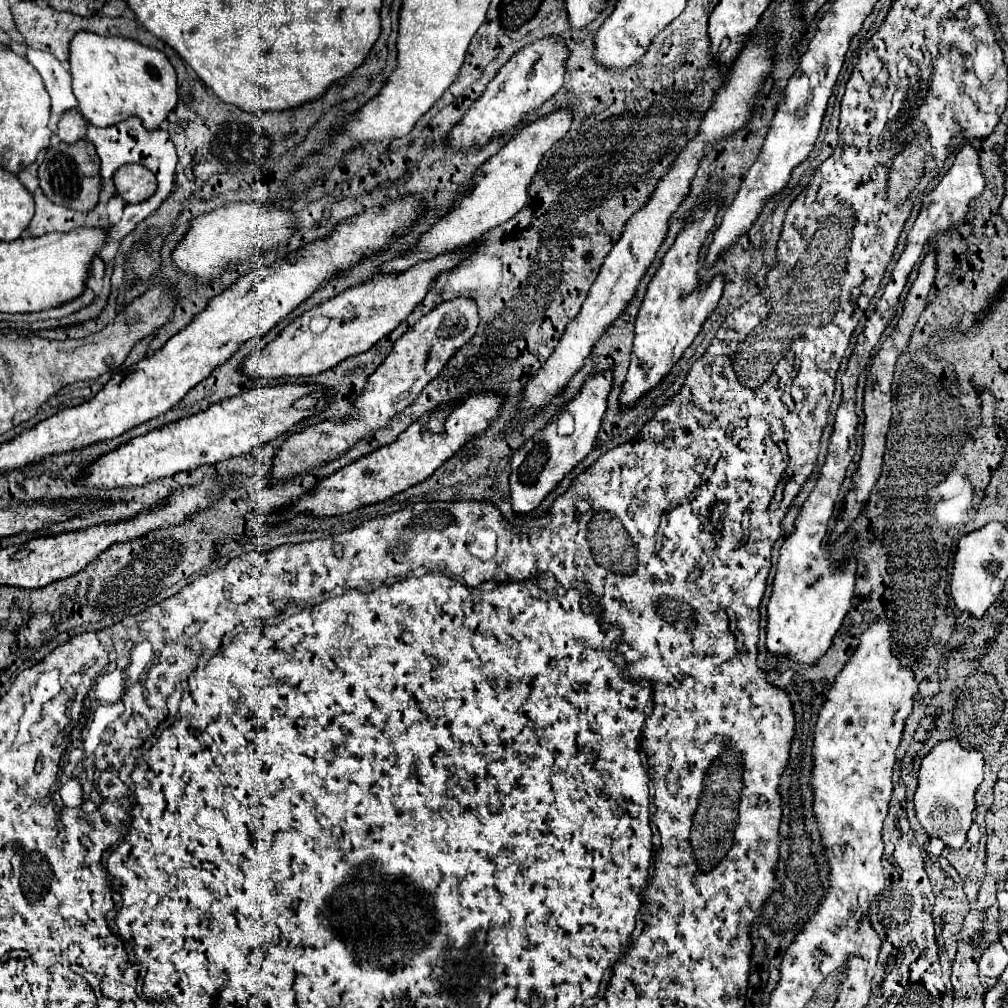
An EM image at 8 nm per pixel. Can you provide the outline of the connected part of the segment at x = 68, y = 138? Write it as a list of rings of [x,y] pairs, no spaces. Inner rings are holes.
[[[76,110],[64,112],[60,122],[58,122],[58,136],[66,144],[74,144],[80,138],[86,138],[86,122],[84,122],[84,118]]]

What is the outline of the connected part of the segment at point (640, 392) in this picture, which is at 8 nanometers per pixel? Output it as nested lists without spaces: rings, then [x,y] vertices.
[[[700,206],[694,212],[692,224],[688,224],[676,238],[674,246],[666,252],[662,266],[656,276],[648,284],[648,292],[642,300],[638,318],[634,322],[634,346],[630,354],[630,368],[620,392],[620,408],[632,408],[640,398],[644,398],[652,388],[660,384],[660,380],[672,370],[672,366],[682,358],[684,350],[692,344],[696,334],[700,332],[706,318],[716,308],[722,294],[722,276],[716,276],[706,288],[692,290],[698,286],[698,254],[700,248],[714,226],[716,206]]]

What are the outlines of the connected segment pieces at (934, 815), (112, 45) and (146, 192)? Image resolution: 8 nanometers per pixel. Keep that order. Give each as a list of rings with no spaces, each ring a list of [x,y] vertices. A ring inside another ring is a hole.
[[[954,740],[938,742],[930,754],[924,756],[918,790],[914,794],[914,810],[930,838],[940,838],[948,848],[954,850],[964,846],[966,832],[972,824],[974,792],[982,784],[982,768],[982,754],[976,750],[966,750]]]
[[[78,32],[70,48],[70,74],[72,74],[74,96],[80,102],[80,114],[98,128],[114,126],[120,120],[138,116],[144,128],[156,130],[168,118],[168,112],[176,108],[176,102],[178,102],[176,100],[176,72],[172,64],[168,62],[168,58],[164,56],[164,52],[156,48],[140,46],[136,40]]]
[[[140,164],[122,166],[114,174],[114,184],[118,196],[122,196],[128,204],[140,204],[156,192],[156,176]]]

